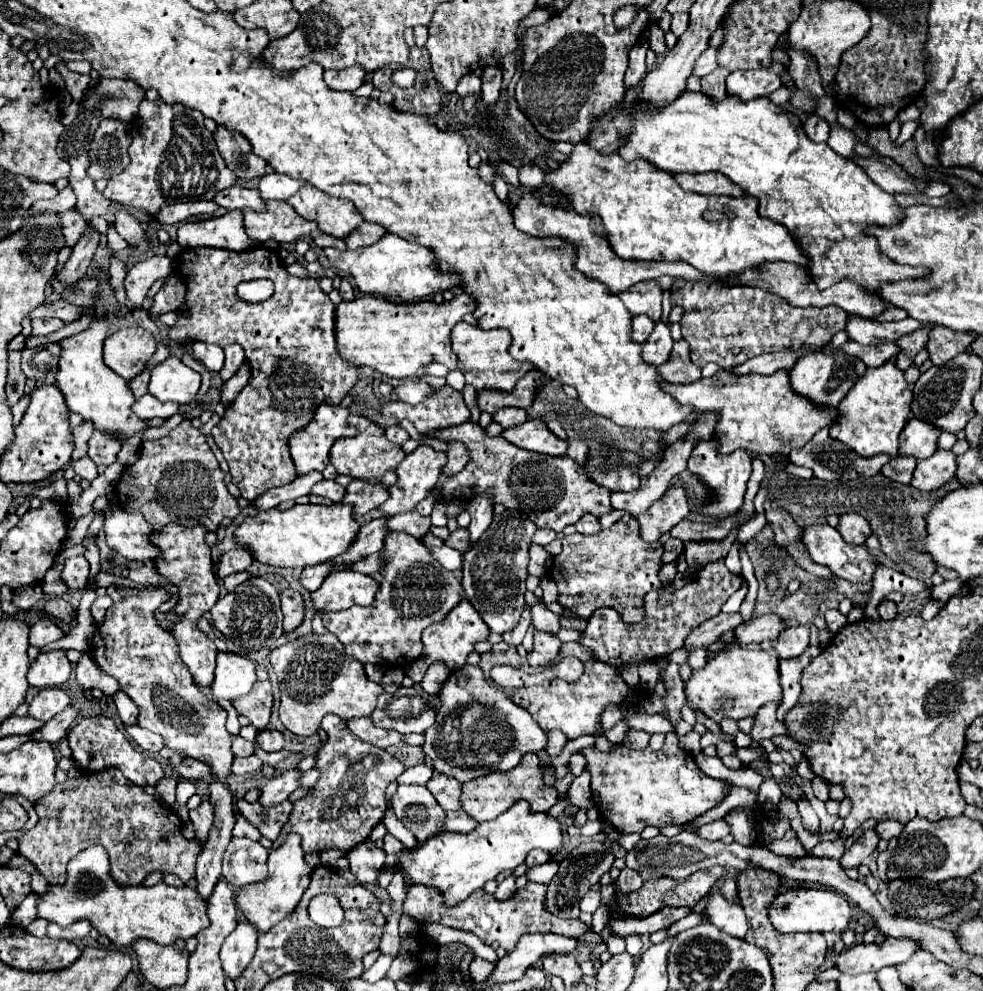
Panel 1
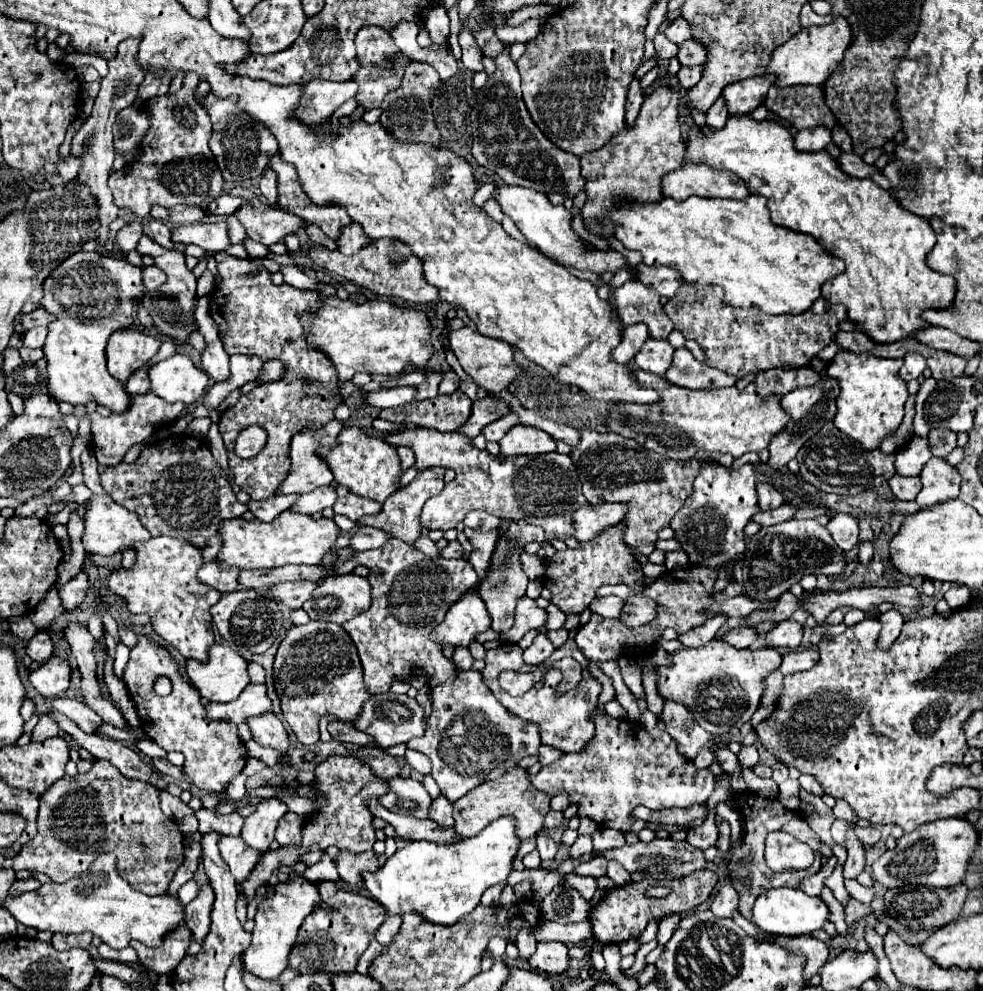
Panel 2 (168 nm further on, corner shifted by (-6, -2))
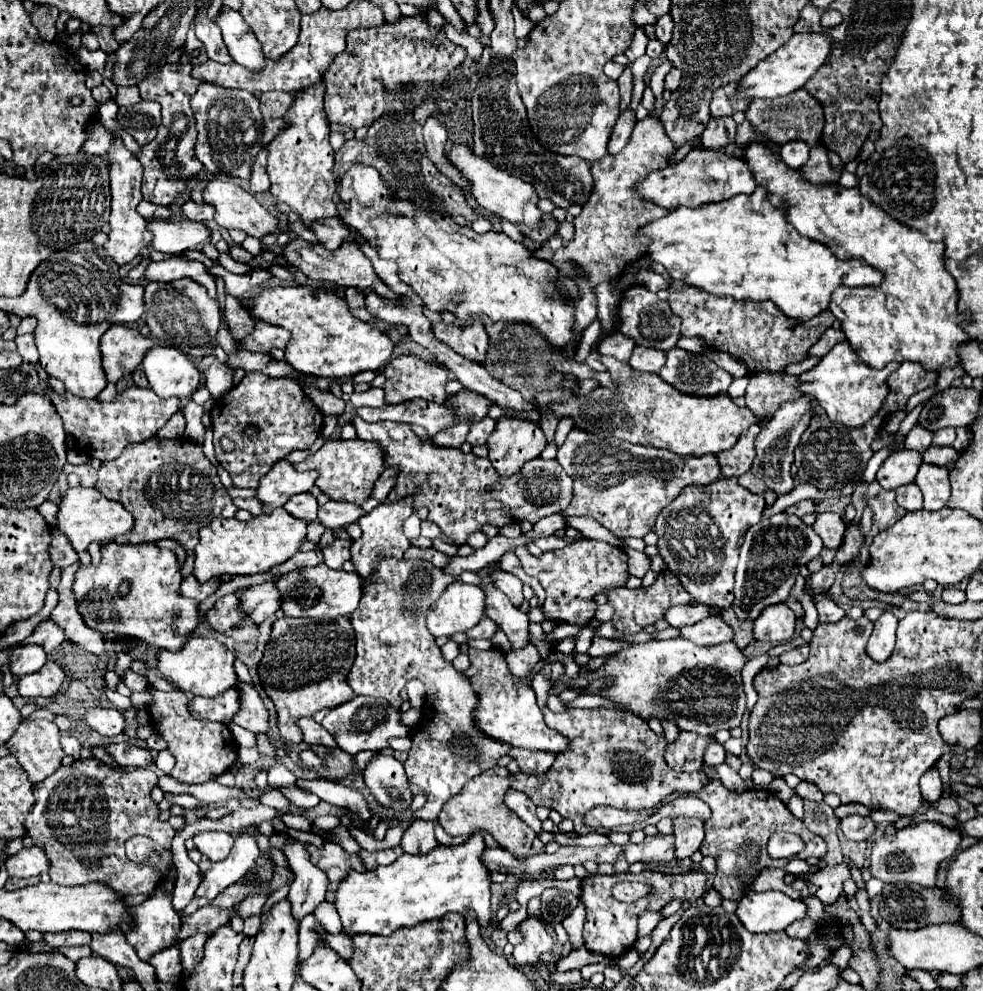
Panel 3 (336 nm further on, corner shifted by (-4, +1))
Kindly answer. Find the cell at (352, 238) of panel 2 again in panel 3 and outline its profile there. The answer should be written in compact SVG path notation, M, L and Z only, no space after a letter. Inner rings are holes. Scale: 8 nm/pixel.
M329 217L329 219L319 219L311 225L313 233L317 239L327 247L327 249L337 249L349 237L351 227L341 219L341 217Z

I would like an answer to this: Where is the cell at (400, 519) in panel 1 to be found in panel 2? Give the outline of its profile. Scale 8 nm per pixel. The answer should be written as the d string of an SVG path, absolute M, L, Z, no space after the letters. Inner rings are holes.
M371 526L359 528L351 540L349 540L349 548L353 548L355 552L363 552L363 550L371 550L371 548L381 548L385 542L389 540L389 534L383 530L375 530Z

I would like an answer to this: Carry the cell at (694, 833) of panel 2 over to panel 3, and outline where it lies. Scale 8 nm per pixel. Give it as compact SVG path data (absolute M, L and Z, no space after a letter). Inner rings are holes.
M675 819L673 821L677 859L691 857L705 839L705 823L701 819Z

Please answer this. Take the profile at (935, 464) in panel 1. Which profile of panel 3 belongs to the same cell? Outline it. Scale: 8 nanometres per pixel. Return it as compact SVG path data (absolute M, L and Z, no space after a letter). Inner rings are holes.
M923 463L915 477L915 483L923 491L923 509L937 511L943 509L951 497L949 471L947 467Z

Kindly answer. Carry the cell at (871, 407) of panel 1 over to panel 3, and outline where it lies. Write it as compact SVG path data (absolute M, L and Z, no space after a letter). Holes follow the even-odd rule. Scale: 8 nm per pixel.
M843 341L843 343L837 343L811 371L807 371L799 377L801 393L813 395L819 401L819 405L825 409L825 413L831 421L839 421L851 429L863 427L869 419L873 419L881 411L883 401L889 395L887 377L897 367L899 365L893 361L893 363L885 365L883 369L873 369L867 363L863 363L861 359L857 359L857 353L851 349L851 345L847 341Z

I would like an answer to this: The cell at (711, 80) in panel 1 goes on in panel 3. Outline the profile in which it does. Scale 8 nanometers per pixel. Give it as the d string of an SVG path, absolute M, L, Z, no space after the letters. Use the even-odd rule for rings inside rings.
M711 117L703 135L701 145L707 149L719 149L735 141L737 123L731 117Z

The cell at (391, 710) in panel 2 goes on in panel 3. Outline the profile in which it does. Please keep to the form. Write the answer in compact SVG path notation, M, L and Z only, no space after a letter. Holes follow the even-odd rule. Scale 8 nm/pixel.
M353 697L349 703L331 709L327 717L321 721L321 725L325 725L329 733L337 735L339 747L351 755L365 749L381 751L389 747L389 739L411 735L411 729L401 721L401 709L377 697Z

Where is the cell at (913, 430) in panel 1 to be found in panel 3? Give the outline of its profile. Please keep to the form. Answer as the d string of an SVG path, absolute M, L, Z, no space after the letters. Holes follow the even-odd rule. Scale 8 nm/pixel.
M913 449L893 451L879 467L877 481L883 489L897 489L905 483L911 483L923 463L923 455Z

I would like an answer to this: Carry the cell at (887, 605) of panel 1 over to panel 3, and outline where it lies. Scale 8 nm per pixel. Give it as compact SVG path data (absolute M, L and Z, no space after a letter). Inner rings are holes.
M885 611L877 621L875 629L867 643L867 653L875 661L889 659L893 647L895 647L895 629L897 629L897 617L889 611Z

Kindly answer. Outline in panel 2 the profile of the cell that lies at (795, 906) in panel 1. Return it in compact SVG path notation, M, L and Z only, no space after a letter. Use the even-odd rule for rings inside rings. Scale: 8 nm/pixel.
M777 888L761 894L753 904L753 922L767 934L777 936L801 936L819 930L829 916L829 908L821 898L807 896L797 888Z

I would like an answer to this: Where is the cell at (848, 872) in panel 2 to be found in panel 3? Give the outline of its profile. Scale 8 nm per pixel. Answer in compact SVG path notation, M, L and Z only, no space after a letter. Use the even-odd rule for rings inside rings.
M839 863L835 867L823 867L819 869L819 873L811 875L811 883L817 887L817 897L831 905L839 899L839 895L843 893L843 881L847 881L851 877L851 867L845 863Z

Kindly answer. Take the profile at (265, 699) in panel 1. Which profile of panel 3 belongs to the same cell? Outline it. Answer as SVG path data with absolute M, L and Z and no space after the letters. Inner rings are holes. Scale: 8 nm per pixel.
M225 691L221 699L201 699L195 697L189 701L189 711L195 719L207 719L207 721L219 721L219 723L229 723L233 715L241 707L241 697L239 691Z

